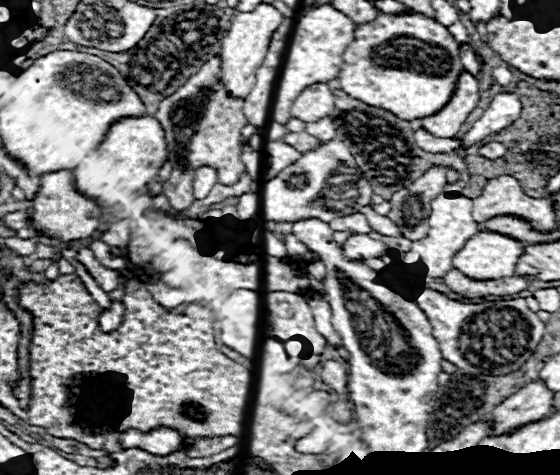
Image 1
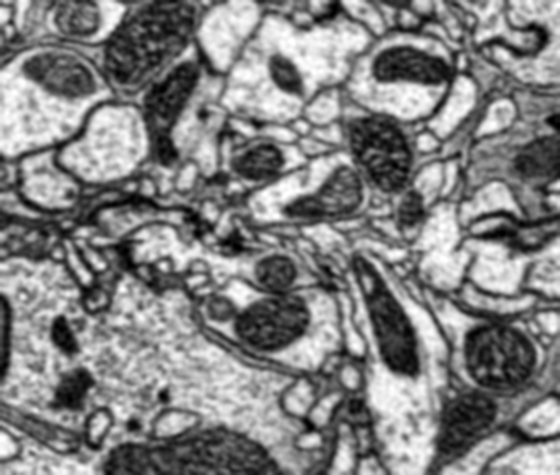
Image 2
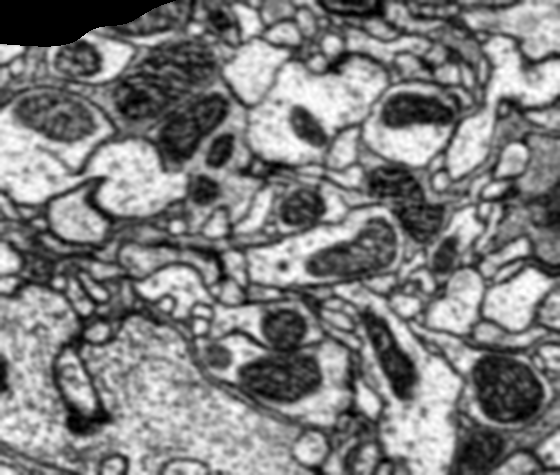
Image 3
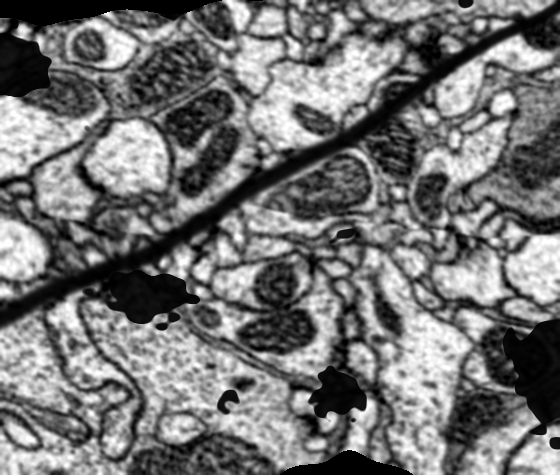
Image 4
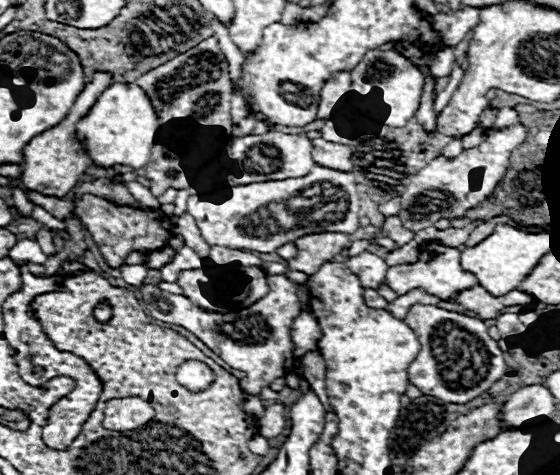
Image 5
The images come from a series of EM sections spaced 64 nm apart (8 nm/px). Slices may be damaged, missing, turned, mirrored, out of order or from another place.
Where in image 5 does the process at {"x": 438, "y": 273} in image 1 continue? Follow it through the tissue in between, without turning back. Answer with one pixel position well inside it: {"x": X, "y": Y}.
{"x": 438, "y": 270}

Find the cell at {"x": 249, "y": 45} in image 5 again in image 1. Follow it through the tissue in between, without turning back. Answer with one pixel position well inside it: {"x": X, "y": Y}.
{"x": 244, "y": 52}

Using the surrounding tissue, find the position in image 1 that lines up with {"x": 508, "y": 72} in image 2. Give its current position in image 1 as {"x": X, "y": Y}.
{"x": 509, "y": 62}

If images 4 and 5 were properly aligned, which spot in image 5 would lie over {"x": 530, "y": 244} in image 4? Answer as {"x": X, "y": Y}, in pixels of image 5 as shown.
{"x": 489, "y": 243}

